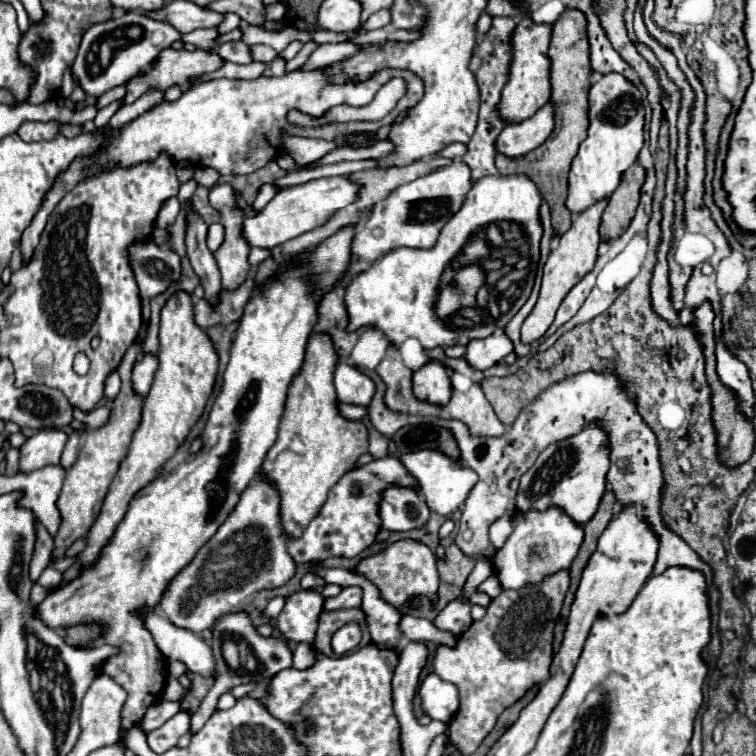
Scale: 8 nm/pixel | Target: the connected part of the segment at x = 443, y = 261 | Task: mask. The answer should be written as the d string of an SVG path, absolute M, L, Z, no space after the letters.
M514 174L514 176L484 176L480 180L474 182L474 188L466 194L466 200L460 208L460 212L456 212L450 222L444 226L438 242L434 248L396 248L392 252L388 252L376 266L372 266L370 270L358 274L352 284L346 288L346 308L348 308L348 330L358 330L360 326L376 326L380 328L396 346L400 346L406 338L418 338L422 342L424 348L436 348L436 346L454 346L454 344L468 344L470 340L474 340L474 332L478 332L478 326L472 328L452 328L446 322L442 322L436 314L436 302L440 296L440 280L444 270L450 266L450 260L454 260L454 256L458 256L458 252L464 248L466 240L470 238L471 233L478 231L483 226L498 220L508 220L523 225L525 228L527 240L529 243L528 254L522 254L518 260L514 260L516 264L522 264L520 270L514 270L516 274L512 276L520 276L520 298L516 300L516 304L510 308L512 316L522 308L522 304L528 300L532 286L534 286L534 278L536 278L536 268L540 262L540 240L542 240L542 220L540 220L540 204L542 204L542 196L538 192L538 186L526 176L526 174Z

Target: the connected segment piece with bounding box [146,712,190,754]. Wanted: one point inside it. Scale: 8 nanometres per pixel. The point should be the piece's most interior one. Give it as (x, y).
(163, 738)

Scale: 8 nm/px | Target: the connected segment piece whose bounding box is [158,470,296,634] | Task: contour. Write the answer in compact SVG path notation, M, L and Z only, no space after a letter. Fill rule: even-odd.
M258 470L216 534L196 552L190 564L168 582L158 606L174 626L200 634L210 628L218 616L238 608L250 594L280 588L294 574L296 564L286 552L286 536L280 518L280 494L264 472ZM238 532L242 532L242 546L234 542Z

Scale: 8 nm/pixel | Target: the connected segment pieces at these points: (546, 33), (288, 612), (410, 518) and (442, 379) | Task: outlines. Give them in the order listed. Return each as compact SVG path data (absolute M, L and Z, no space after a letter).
M524 16L514 30L510 76L508 76L508 84L502 90L502 100L500 100L500 114L508 122L526 120L536 110L540 110L544 104L550 102L550 94L552 94L552 84L550 84L552 60L548 56L550 36L552 36L552 26L536 24L530 16Z
M300 590L286 598L276 624L284 638L294 642L314 640L314 628L318 626L318 616L324 610L324 598L318 590Z
M388 488L382 494L380 504L382 528L404 532L422 528L430 518L430 508L426 500L408 488Z
M438 360L424 364L414 372L414 394L430 404L446 404L452 396L448 368Z

